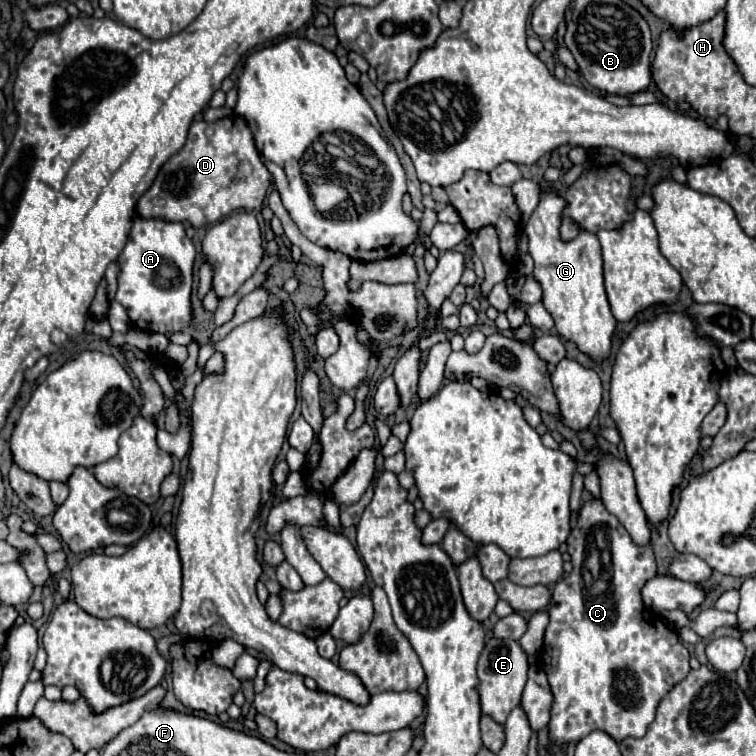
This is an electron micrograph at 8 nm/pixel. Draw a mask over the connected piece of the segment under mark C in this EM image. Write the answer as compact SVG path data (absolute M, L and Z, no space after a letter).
M589 499L579 509L577 529L573 529L567 539L567 551L571 555L573 571L553 587L549 603L551 621L545 631L541 661L555 695L549 721L553 745L557 749L561 743L583 739L595 729L609 733L615 741L643 737L649 723L655 719L655 707L661 697L691 671L689 653L675 629L667 629L659 623L659 617L645 609L641 599L643 585L651 577L657 577L655 553L651 545L635 545L619 519L603 507L601 499Z

